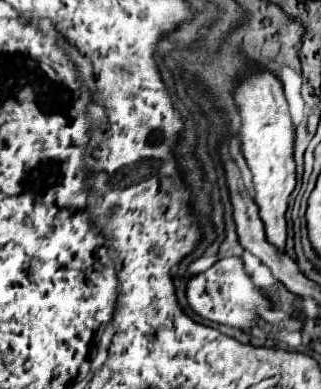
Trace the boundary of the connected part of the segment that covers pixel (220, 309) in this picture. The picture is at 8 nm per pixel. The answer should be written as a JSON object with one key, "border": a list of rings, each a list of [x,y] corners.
{"border":[[[238,257],[220,259],[204,273],[192,277],[186,287],[186,299],[192,311],[198,313],[202,319],[210,319],[238,329],[246,329],[258,323],[256,307],[270,307],[270,301],[250,281],[250,275],[244,271],[244,263]]]}

